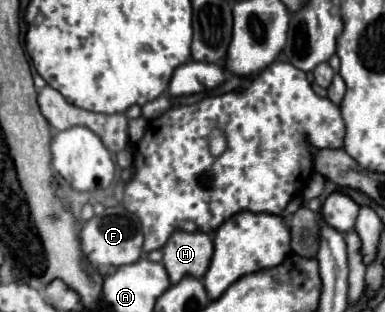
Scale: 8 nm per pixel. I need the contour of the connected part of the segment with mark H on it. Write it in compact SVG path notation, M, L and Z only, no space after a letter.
M182 232L170 236L162 248L162 264L172 284L178 284L186 276L202 278L212 258L212 238L204 232Z

